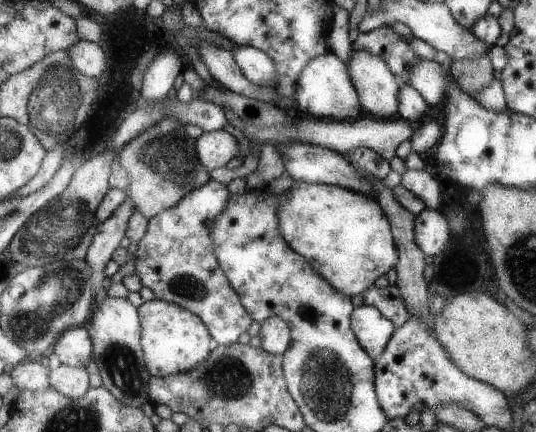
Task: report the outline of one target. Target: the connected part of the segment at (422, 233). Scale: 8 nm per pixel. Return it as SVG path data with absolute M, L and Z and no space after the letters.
M425 208L415 217L415 242L425 256L435 258L449 242L450 225L442 211Z

